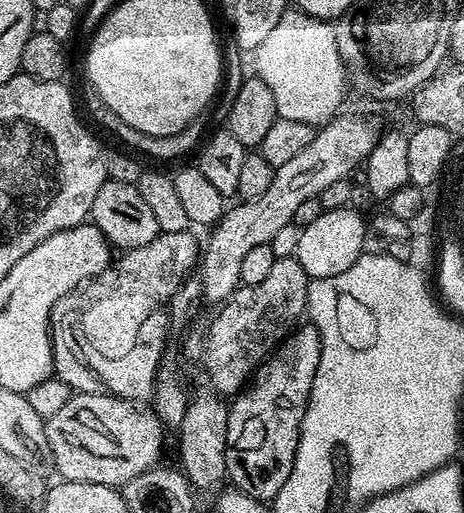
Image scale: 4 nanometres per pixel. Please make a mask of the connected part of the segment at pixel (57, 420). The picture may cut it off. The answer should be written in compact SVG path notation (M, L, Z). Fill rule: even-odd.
M101 391L98 394L74 393L60 411L46 421L52 465L58 468L57 476L64 481L96 483L111 487L124 486L161 462L158 460L162 457L162 444L166 441L165 432L167 433L167 430L162 419L153 408L139 407L135 402L115 397L109 391Z

